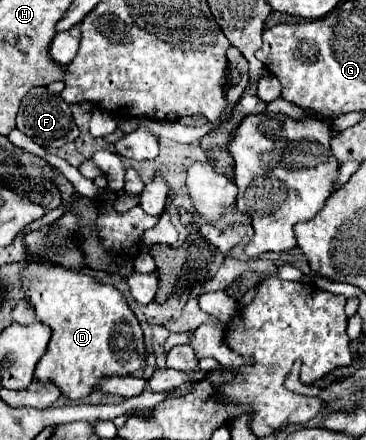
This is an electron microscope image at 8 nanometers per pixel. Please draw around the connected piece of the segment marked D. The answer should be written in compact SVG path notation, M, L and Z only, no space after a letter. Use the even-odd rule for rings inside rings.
M64 212L52 224L26 232L22 242L28 260L20 272L24 294L34 306L36 316L52 328L52 338L36 364L34 376L40 382L56 382L60 392L72 400L88 396L102 376L140 372L146 354L142 328L124 294L116 286L102 284L90 272L84 272L88 266L76 234L78 222L78 214ZM54 258L64 258L64 262L54 264Z

